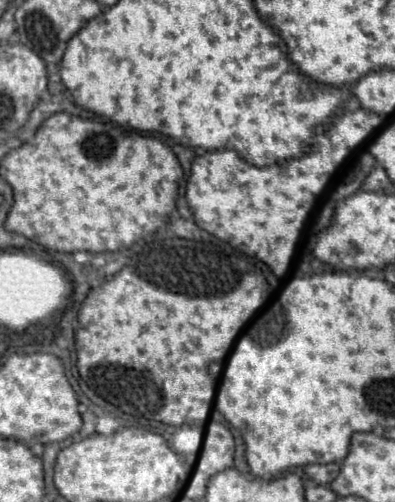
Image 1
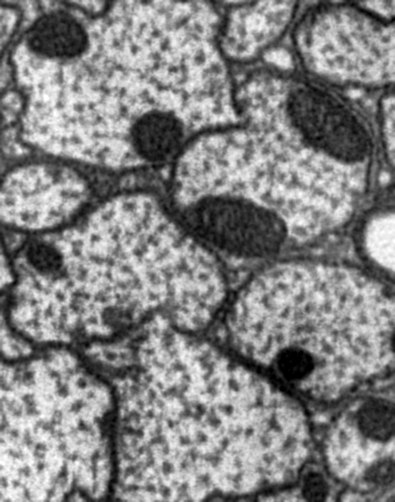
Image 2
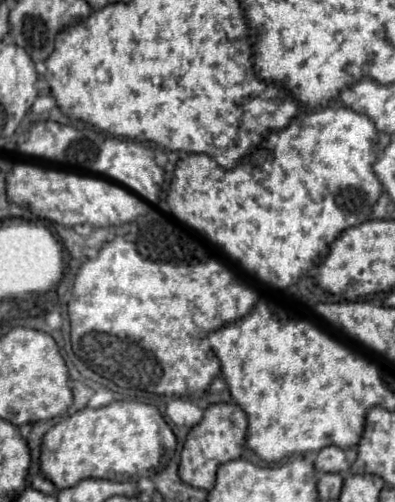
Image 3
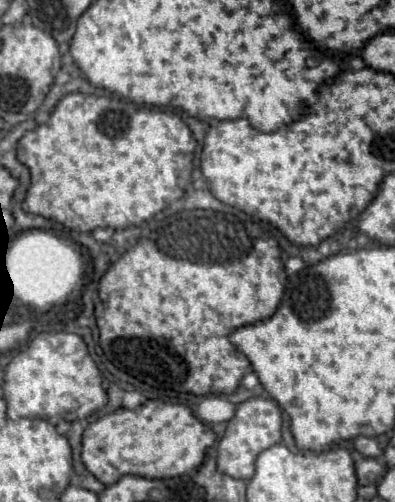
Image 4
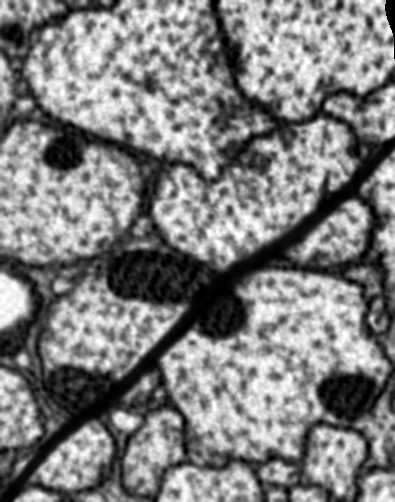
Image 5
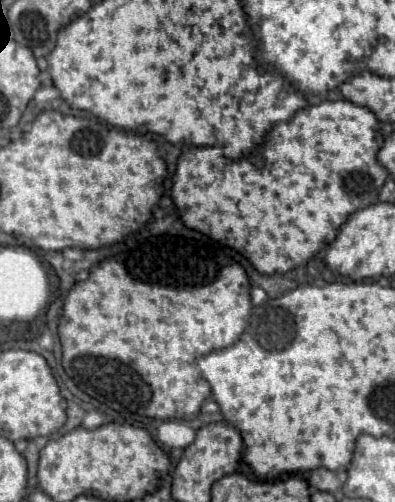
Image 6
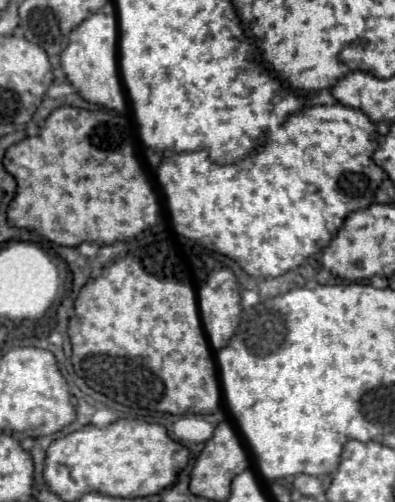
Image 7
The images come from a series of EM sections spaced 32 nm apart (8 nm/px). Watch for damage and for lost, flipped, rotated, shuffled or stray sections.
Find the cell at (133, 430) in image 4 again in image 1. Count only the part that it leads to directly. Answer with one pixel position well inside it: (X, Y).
(135, 468)

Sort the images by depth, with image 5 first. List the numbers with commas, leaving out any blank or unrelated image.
5, 2, 3, 6, 7, 4, 1

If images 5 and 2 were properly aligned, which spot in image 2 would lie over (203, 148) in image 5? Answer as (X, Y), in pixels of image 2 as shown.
(162, 343)

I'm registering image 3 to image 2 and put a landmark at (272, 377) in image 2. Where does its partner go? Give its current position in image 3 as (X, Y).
(99, 132)

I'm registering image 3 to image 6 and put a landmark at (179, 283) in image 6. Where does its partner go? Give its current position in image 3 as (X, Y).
(192, 259)

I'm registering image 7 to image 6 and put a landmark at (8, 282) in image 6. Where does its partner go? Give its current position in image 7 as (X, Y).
(18, 279)

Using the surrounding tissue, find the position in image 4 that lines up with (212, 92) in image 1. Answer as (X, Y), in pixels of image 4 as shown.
(225, 63)

